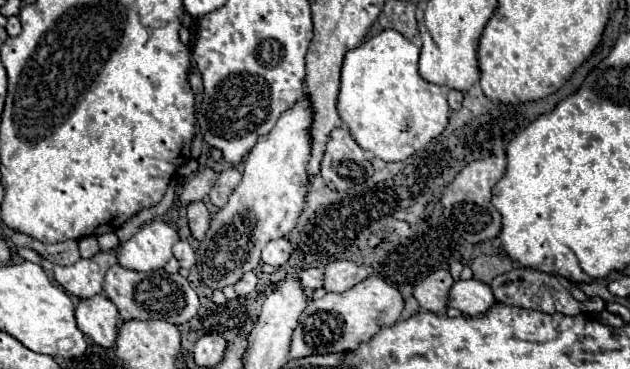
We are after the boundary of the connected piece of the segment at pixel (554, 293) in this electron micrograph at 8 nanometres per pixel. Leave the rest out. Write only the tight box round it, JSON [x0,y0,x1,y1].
[490,268,606,314]

